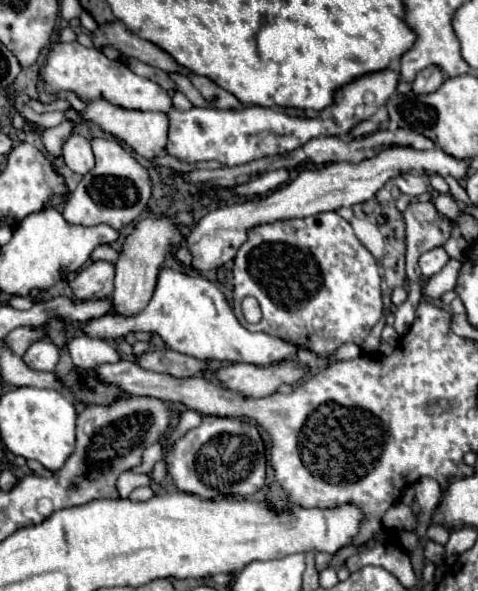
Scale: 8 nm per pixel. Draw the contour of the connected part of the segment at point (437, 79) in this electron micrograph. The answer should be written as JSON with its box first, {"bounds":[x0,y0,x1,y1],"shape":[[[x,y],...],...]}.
{"bounds":[412,66,444,94],"shape":[[[428,66],[422,72],[418,72],[414,84],[412,84],[412,92],[418,94],[428,94],[440,88],[440,84],[444,82],[444,72],[440,66]]]}

